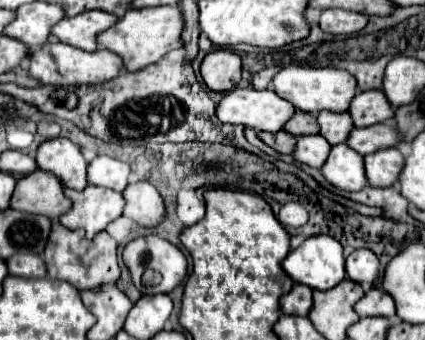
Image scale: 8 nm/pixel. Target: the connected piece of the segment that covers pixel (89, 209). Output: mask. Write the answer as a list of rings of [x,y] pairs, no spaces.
[[[88,185],[82,191],[64,189],[66,197],[72,201],[72,209],[60,217],[60,223],[68,229],[84,229],[88,237],[104,231],[110,221],[122,215],[124,197],[118,191]]]

